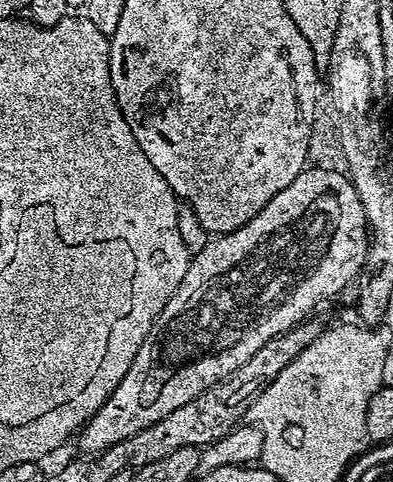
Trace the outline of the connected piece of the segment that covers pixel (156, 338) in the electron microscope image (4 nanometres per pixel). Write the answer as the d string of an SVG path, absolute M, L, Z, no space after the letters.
M312 166L301 170L299 176L295 176L295 180L291 180L291 184L287 184L287 188L283 188L283 192L275 192L275 196L271 196L271 200L267 200L267 205L258 214L251 216L251 220L247 220L247 224L243 224L243 228L230 234L214 237L198 254L196 251L190 257L189 267L179 288L173 293L171 300L167 300L163 312L159 312L149 333L149 339L139 348L135 360L131 360L131 368L127 368L127 376L123 376L123 380L119 380L119 384L113 389L111 396L107 396L104 404L92 414L84 426L80 427L79 439L81 438L83 453L99 456L115 444L119 444L121 440L128 440L137 432L151 428L165 416L171 416L171 412L175 412L175 408L183 408L183 404L191 404L191 400L195 400L200 394L207 392L209 388L219 384L223 379L231 377L239 368L243 368L243 364L247 364L247 360L251 360L251 356L255 356L255 352L259 352L259 348L267 345L272 338L277 338L280 334L288 332L292 326L306 321L312 315L309 313L320 302L335 297L340 290L347 289L349 285L350 289L358 281L367 249L367 223L363 204L359 204L359 192L355 192L348 173L342 172L340 169L338 169L339 171L324 170L321 166Z

